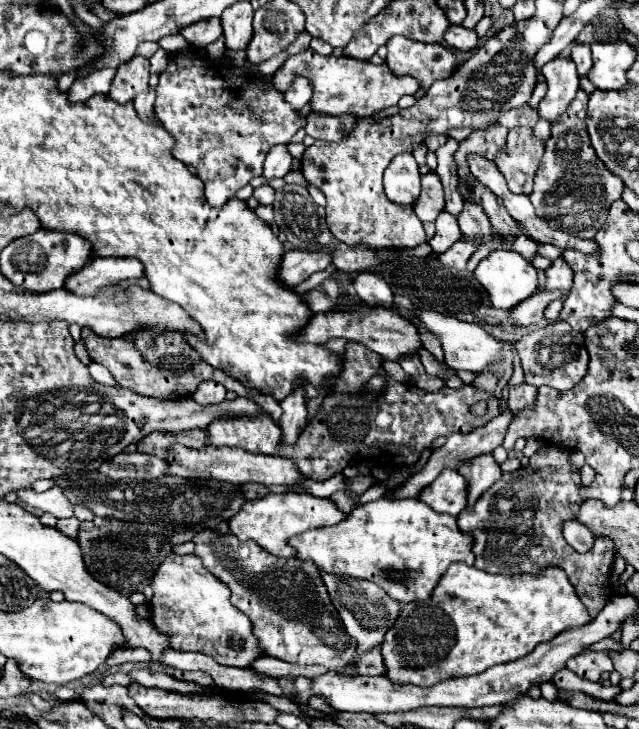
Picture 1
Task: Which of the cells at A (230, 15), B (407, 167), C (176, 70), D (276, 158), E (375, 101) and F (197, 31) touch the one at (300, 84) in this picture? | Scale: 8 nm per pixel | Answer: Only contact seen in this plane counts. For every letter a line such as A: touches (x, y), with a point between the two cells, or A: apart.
A: apart
B: apart
C: touches (288, 102)
D: apart
E: touches (309, 81)
F: apart

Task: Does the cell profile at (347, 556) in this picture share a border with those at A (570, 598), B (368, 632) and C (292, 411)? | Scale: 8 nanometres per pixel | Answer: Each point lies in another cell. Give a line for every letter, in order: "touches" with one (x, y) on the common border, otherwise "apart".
A: touches (438, 581)
B: touches (364, 579)
C: apart

